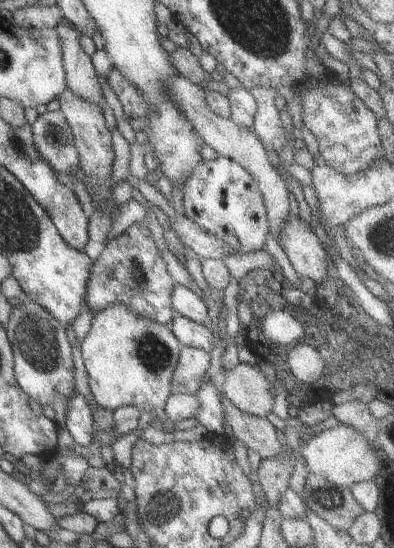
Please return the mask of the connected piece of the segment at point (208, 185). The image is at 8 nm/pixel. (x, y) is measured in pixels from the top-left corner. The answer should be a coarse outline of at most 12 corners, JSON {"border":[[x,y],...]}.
{"border":[[204,159],[180,189],[186,217],[235,252],[264,249],[256,181]]}

